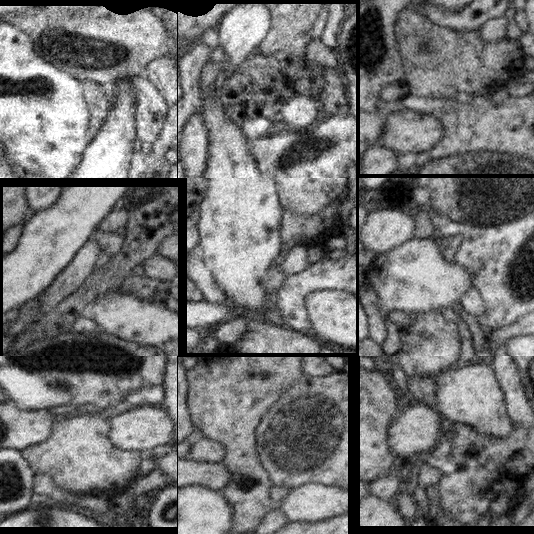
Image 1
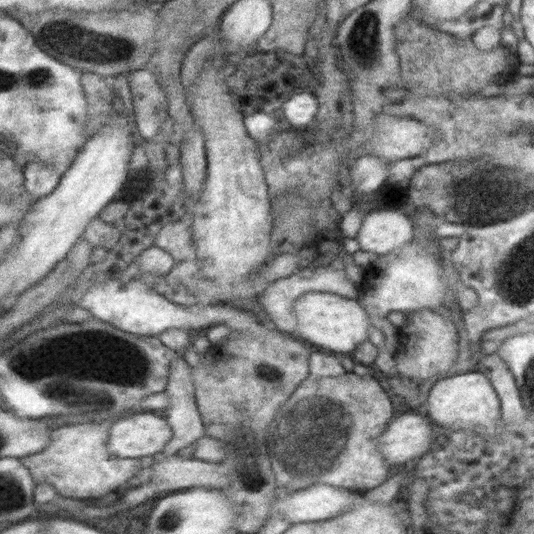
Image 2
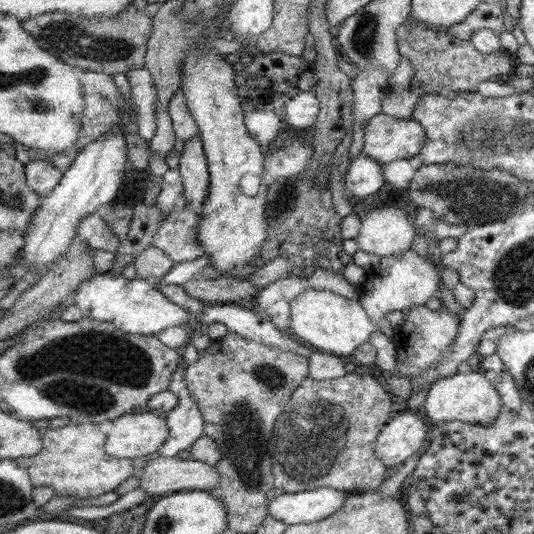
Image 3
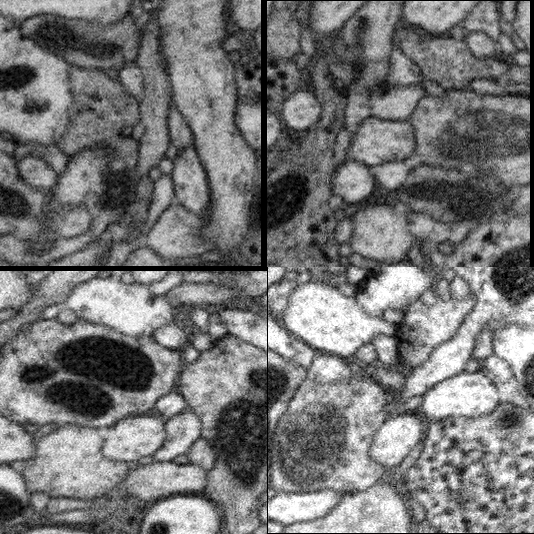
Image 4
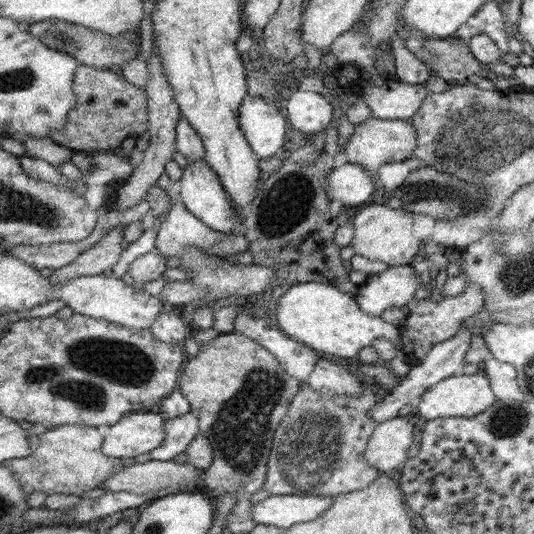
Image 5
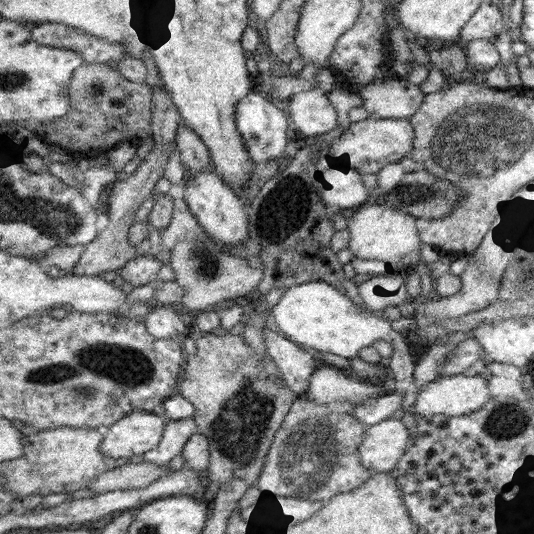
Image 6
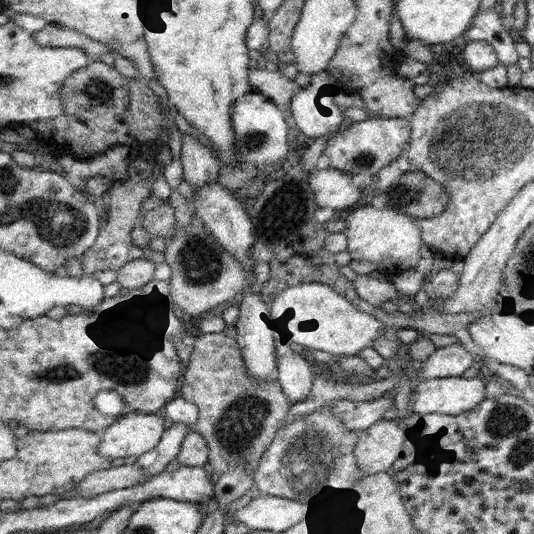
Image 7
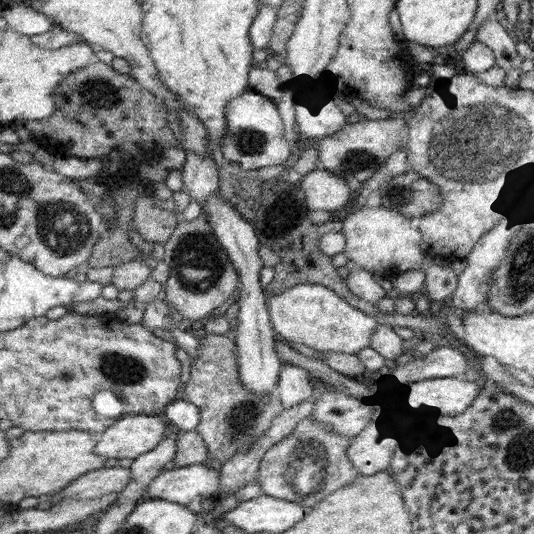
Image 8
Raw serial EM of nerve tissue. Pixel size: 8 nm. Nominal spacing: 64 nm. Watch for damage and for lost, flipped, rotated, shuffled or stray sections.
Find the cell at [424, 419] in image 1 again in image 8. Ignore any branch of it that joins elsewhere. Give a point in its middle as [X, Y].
[372, 451]

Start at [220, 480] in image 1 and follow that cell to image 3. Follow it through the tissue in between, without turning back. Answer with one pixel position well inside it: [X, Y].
[166, 475]

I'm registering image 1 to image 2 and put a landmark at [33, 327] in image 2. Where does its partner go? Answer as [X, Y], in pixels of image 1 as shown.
[35, 336]

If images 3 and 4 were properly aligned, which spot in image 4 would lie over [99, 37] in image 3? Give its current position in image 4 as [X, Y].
[92, 36]

